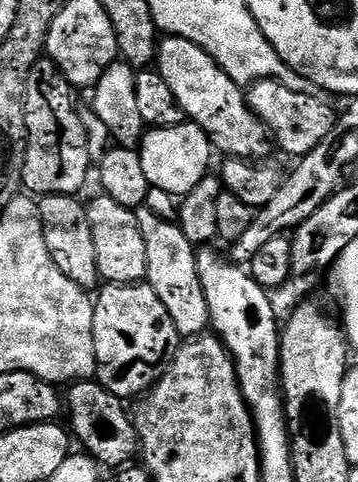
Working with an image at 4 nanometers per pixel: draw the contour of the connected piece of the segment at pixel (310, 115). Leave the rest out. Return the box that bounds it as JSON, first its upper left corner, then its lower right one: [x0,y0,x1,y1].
[247,78,339,160]

